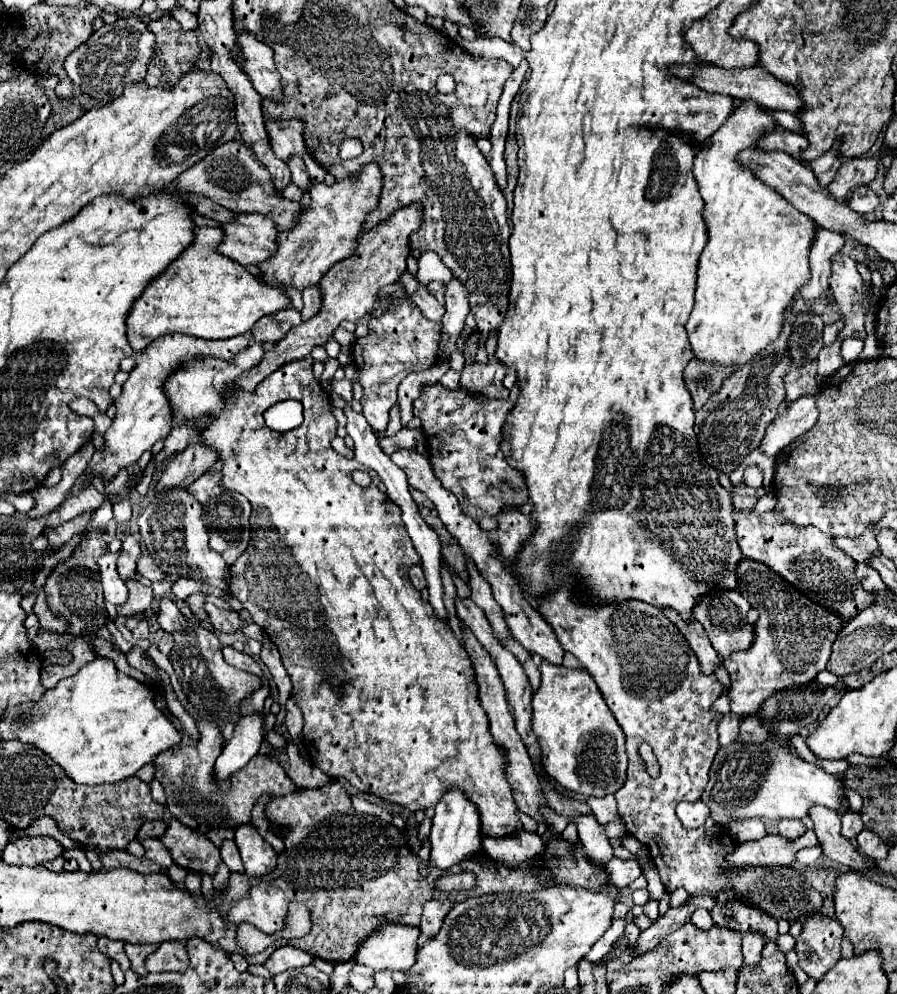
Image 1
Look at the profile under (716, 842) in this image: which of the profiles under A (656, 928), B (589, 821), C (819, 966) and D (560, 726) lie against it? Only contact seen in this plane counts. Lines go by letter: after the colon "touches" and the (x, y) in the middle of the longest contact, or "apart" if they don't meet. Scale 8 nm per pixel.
A: touches (703, 895)
B: touches (624, 823)
C: touches (809, 915)
D: touches (616, 721)

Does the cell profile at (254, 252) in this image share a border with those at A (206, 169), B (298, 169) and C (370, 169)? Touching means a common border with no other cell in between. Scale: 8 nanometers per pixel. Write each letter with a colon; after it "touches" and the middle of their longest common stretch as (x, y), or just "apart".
A: touches (262, 215)
B: apart
C: touches (276, 250)

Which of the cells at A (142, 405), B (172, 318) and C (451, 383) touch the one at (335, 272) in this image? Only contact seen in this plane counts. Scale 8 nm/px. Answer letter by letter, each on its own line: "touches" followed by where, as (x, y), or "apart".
A: touches (289, 331)
B: apart
C: apart

